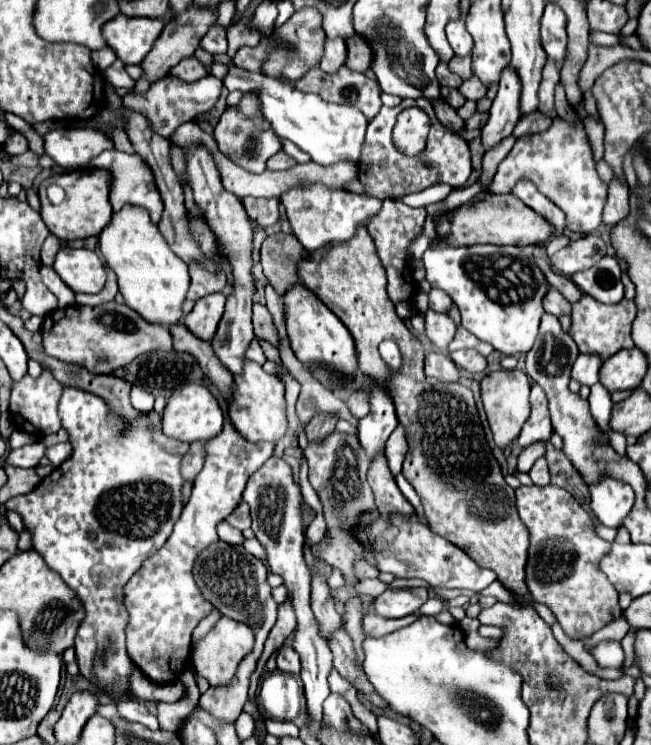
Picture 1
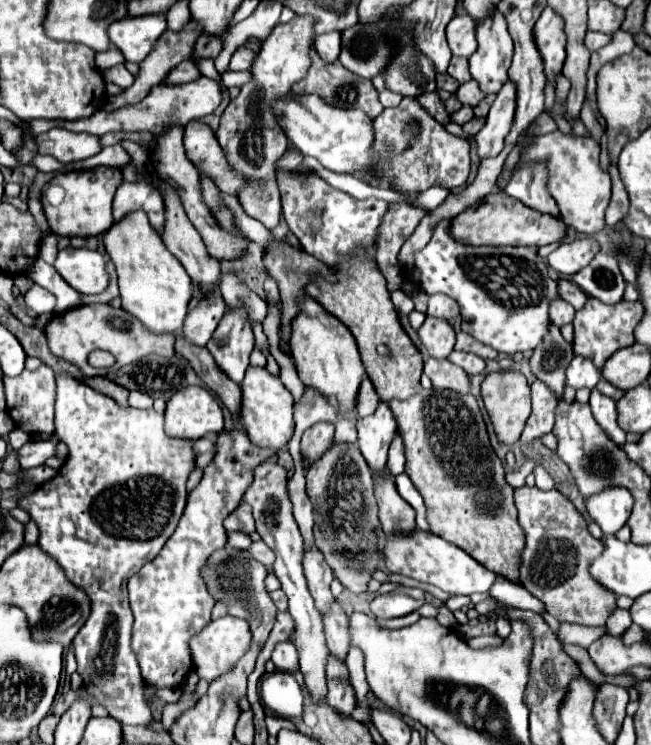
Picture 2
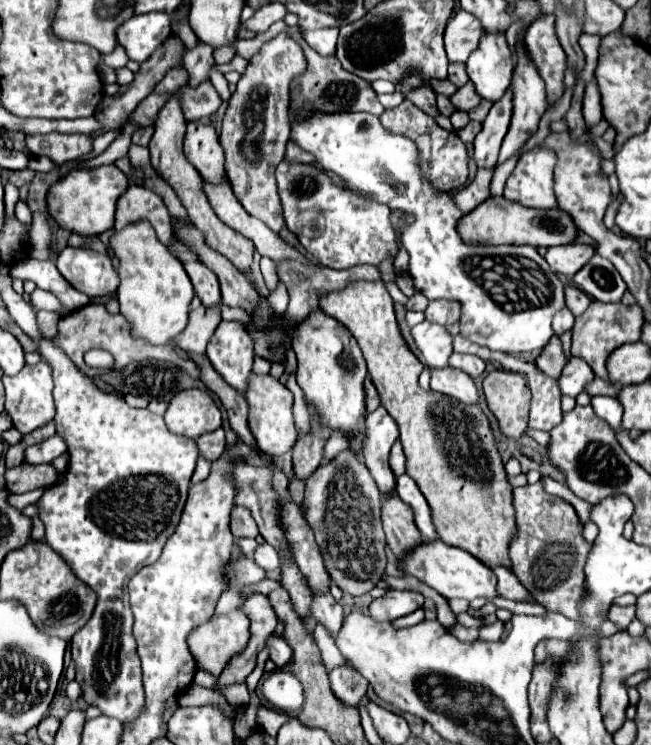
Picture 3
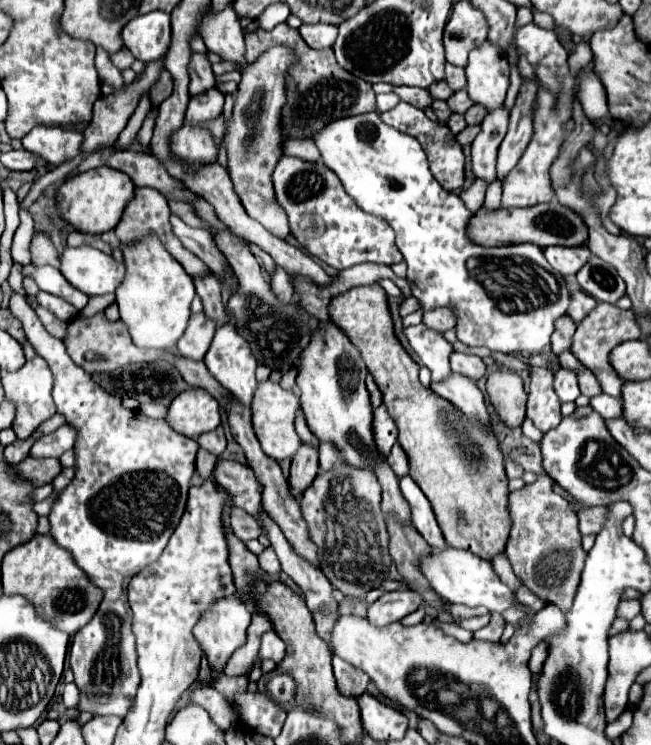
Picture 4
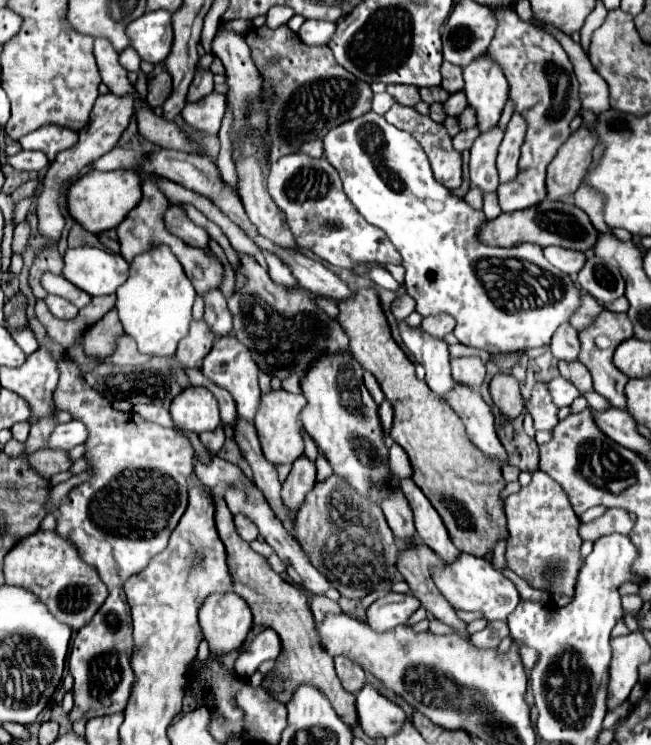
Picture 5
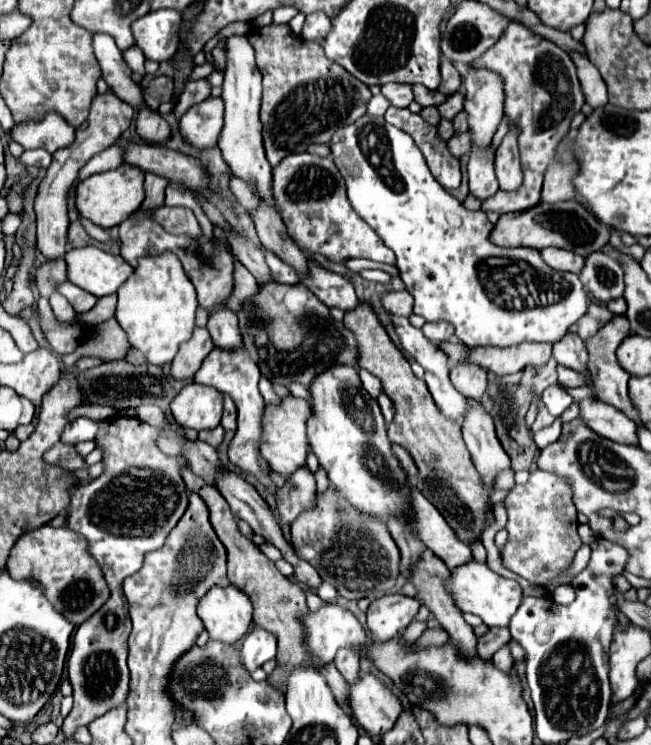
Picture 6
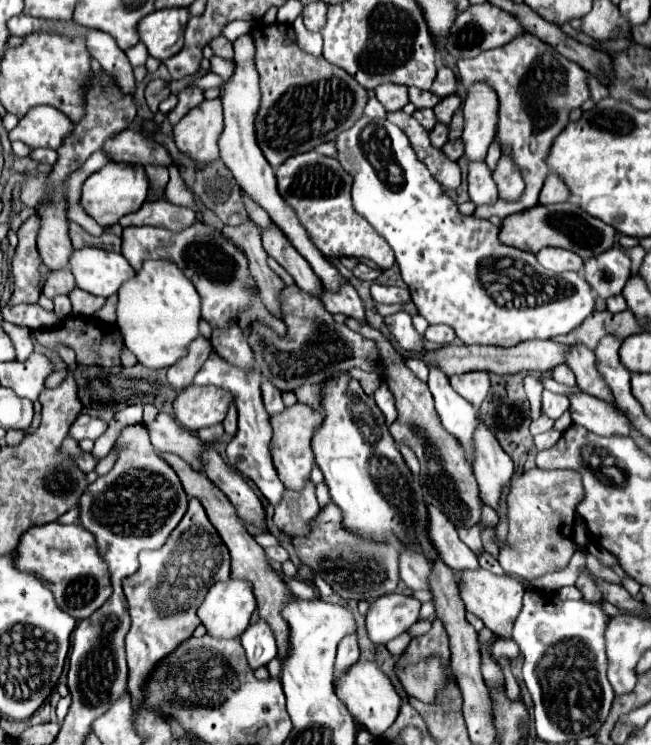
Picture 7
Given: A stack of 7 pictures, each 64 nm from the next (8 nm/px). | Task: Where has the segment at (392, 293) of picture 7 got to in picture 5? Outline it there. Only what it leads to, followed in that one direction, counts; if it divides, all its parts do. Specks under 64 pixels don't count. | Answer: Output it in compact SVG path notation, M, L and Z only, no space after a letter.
M408 294L396 298L394 304L392 304L392 312L394 312L394 316L396 316L398 320L404 320L408 314L414 312L414 308L416 308L416 304L414 304L414 300L412 300Z

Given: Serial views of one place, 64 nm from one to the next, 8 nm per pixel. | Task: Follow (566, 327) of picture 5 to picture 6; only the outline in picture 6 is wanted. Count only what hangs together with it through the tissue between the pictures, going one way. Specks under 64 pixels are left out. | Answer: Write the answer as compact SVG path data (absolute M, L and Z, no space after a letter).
M566 332L558 342L554 342L552 344L552 356L558 360L558 364L580 370L588 376L588 368L586 368L588 352L586 352L584 342L578 334Z

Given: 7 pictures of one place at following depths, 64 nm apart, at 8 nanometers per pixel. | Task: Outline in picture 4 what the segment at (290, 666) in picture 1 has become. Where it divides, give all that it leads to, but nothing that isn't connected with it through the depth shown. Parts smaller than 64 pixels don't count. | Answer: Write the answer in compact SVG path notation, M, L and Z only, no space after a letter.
M272 630L262 636L262 646L260 646L260 658L270 658L276 664L280 664L286 656L286 644L280 640L280 636Z

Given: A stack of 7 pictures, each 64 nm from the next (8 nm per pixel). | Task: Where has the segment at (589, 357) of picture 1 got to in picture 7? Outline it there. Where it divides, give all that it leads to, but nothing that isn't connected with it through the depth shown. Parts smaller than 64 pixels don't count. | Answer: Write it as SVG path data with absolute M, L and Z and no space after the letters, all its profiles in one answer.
M544 390L542 396L542 412L554 420L558 420L566 410L570 408L570 400L562 394L554 394L550 390Z

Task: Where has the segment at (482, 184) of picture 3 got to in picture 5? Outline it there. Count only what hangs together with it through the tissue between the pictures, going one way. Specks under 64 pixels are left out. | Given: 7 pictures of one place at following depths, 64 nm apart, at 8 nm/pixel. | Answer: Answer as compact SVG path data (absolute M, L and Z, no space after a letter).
M470 188L468 194L464 196L464 202L466 202L470 208L474 208L474 210L482 210L482 190Z

